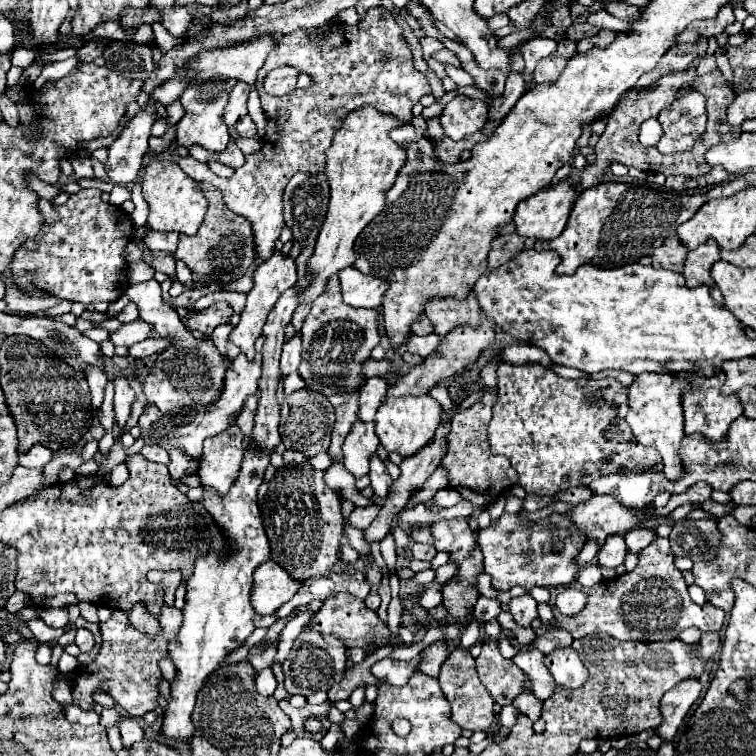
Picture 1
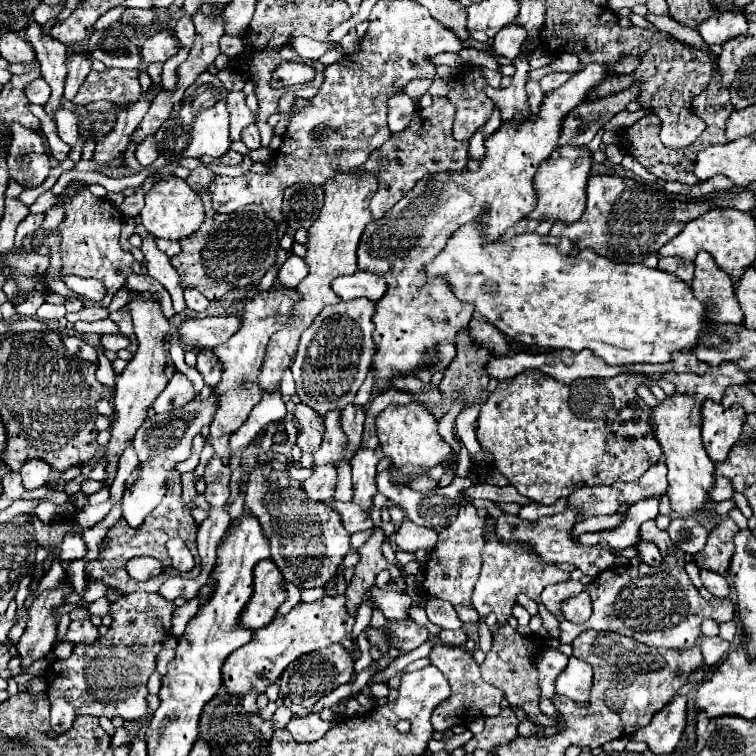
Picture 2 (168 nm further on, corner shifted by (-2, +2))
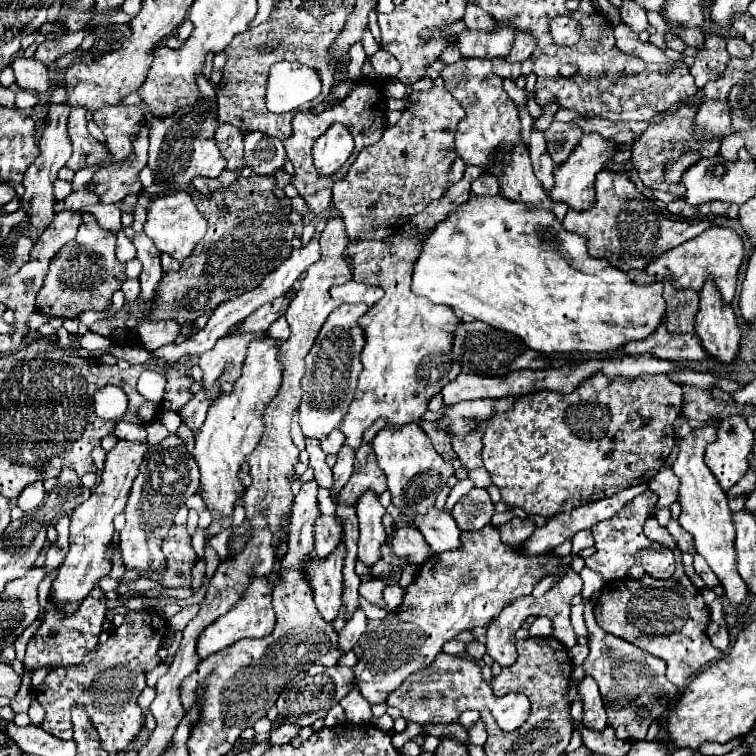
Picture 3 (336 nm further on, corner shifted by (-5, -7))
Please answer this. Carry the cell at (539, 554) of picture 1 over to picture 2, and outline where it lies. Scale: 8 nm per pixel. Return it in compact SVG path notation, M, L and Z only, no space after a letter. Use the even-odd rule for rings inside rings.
M488 516L486 518L486 530L484 530L484 550L482 550L482 562L484 564L482 564L482 572L480 572L480 578L476 582L474 596L472 596L474 608L484 618L490 612L494 612L498 616L498 622L504 622L506 616L510 616L510 612L512 612L512 606L516 602L514 600L516 594L524 592L538 604L538 614L540 614L544 626L548 628L550 638L558 638L558 622L548 610L542 610L540 592L548 584L564 582L568 578L568 572L562 572L556 564L546 564L546 560L540 560L540 556L536 556L536 552L532 552L532 548L528 544L520 544L520 542L504 544L504 542L500 542L494 526L496 526L496 518ZM514 562L516 562L516 566L514 566Z

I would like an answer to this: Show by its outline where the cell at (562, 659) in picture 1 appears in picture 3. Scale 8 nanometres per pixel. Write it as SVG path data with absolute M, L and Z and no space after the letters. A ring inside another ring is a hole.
M591 677L583 679L581 695L583 695L583 725L591 731L603 731L607 727L607 713L599 687Z

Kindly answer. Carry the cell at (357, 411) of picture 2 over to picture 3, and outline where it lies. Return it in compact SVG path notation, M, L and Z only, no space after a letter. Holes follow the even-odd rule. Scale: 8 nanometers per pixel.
M341 447L341 451L337 453L337 463L333 467L333 485L329 489L331 499L335 499L339 491L345 487L345 483L349 481L353 473L353 459L355 459L355 451L351 447Z

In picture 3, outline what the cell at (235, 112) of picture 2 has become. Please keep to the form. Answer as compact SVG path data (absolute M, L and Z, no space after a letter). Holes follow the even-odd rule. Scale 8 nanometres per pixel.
M219 125L215 131L215 143L219 151L227 159L227 171L241 171L245 167L243 161L243 131L233 125Z

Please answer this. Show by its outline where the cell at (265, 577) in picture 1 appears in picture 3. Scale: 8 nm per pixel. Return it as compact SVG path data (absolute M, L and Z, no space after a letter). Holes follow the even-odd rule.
M267 577L253 579L253 583L243 593L243 599L235 605L235 609L231 609L227 615L223 615L217 621L213 621L199 635L199 641L197 641L199 657L207 659L209 655L219 653L225 647L231 647L233 643L237 643L239 639L245 639L245 637L251 637L251 639L253 637L267 637L271 633L271 629L275 627L275 611L273 611L273 605L271 605L271 591L273 591L273 587L269 585Z

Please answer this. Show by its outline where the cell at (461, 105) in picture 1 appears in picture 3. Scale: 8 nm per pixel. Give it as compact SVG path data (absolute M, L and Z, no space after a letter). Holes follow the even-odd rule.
M459 59L457 63L447 65L441 71L441 77L445 81L447 91L455 95L455 99L463 105L467 113L459 121L459 127L455 133L457 155L465 161L465 165L475 165L493 173L495 159L499 157L501 149L505 149L501 165L507 165L511 161L511 149L515 141L519 139L521 123L519 123L519 113L517 113L515 103L503 91L503 79L491 71L491 61L489 59Z

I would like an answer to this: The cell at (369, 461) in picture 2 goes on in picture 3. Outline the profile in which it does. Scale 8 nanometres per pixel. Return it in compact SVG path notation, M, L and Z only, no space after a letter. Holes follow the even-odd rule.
M365 493L357 503L359 517L359 561L367 567L373 567L381 559L381 545L387 541L387 533L381 525L385 507L379 503L375 493Z

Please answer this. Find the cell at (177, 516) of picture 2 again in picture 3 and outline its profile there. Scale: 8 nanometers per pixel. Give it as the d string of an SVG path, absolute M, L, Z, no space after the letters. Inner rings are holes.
M173 525L165 543L163 553L167 557L167 569L163 575L137 575L133 571L127 571L121 579L121 583L131 583L141 577L159 581L167 587L191 587L191 569L195 565L195 551L191 547L191 537L187 535L187 529L183 525Z

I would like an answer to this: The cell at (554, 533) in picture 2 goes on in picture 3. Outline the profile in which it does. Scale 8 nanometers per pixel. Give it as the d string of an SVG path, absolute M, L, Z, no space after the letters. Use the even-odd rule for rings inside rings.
M485 525L479 531L463 533L463 549L431 555L419 567L419 573L413 579L413 583L405 587L403 603L397 611L387 613L383 619L367 621L367 629L363 631L353 649L353 653L357 655L357 665L353 667L353 673L359 693L371 705L385 703L387 695L395 691L415 669L425 669L427 665L431 665L431 661L435 661L435 657L441 653L447 641L457 639L461 631L471 631L475 627L489 625L489 621L495 619L507 605L511 605L511 601L523 595L531 595L539 579L549 575L557 565L559 559L553 557L551 553L527 557L517 547L511 549L511 545L501 543L499 533L493 525Z

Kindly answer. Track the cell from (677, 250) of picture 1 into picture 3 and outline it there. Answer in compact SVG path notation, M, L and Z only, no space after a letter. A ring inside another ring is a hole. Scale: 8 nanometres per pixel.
M663 281L667 301L667 329L671 333L693 333L693 319L699 307L699 295L691 289L675 291L671 281Z

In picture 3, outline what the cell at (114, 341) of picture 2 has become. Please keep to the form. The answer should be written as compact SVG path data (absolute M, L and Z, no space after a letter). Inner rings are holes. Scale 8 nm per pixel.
M87 331L85 335L75 335L79 347L87 349L87 351L95 351L95 349L109 349L113 345L113 341L109 341L107 337L99 335L99 333L93 333L93 331Z

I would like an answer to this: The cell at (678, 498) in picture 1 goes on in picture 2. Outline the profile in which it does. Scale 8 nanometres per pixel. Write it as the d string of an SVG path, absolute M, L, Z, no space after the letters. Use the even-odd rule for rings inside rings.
M720 476L720 478L716 478L716 484L712 486L712 492L708 492L708 494L710 494L710 498L712 498L712 500L720 502L720 500L730 500L730 498L732 498L732 494L734 494L734 490L732 490L730 480Z

